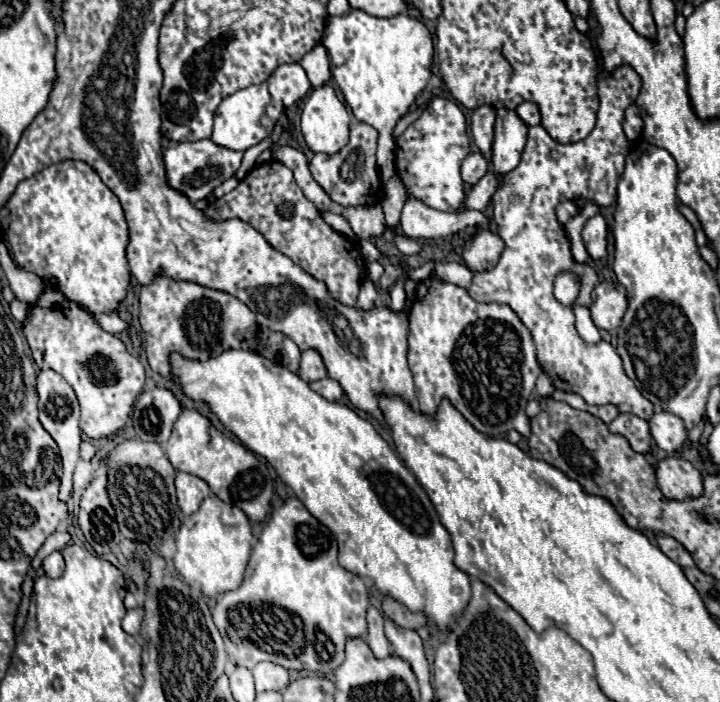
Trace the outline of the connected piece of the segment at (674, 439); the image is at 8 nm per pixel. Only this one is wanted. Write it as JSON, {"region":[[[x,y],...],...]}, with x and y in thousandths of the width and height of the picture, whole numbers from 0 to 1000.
{"region":[[[911,585],[903,600],[903,617],[917,640],[925,645],[944,642],[956,625],[956,617],[950,611],[950,603],[944,594],[928,588],[928,585]]]}

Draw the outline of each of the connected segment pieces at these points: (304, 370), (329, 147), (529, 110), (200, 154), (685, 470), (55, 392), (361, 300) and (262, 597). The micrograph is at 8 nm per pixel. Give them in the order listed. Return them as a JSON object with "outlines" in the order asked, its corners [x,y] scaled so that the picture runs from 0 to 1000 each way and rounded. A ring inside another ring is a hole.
{"outlines":[[[[428,497],[419,503],[419,514],[417,514],[417,531],[414,531],[422,543],[439,543],[439,540],[450,540],[453,523],[450,514],[444,509],[444,503],[439,503],[439,497]]],[[[458,121],[436,127],[419,155],[417,187],[436,218],[464,221],[483,204],[486,164]]],[[[736,144],[722,147],[722,150],[717,152],[717,161],[719,161],[719,167],[722,167],[731,178],[750,178],[750,155],[747,155],[744,147],[736,147]]],[[[281,198],[269,204],[242,204],[242,209],[228,212],[225,224],[228,224],[233,264],[247,275],[258,278],[267,289],[272,289],[289,281],[297,272],[297,266],[303,266],[308,258],[319,255],[331,244],[336,229],[336,215],[311,212],[292,198]]],[[[925,651],[911,662],[914,694],[928,711],[969,708],[975,702],[975,674],[947,651]]],[[[72,526],[53,531],[53,551],[50,554],[53,554],[53,563],[56,563],[56,571],[53,571],[56,603],[83,637],[83,651],[86,651],[86,662],[89,662],[89,677],[86,677],[86,691],[83,691],[83,711],[94,714],[97,702],[100,702],[100,671],[103,671],[103,665],[111,654],[111,628],[114,628],[111,625],[111,608],[108,608],[111,577],[108,577],[103,554]]],[[[506,397],[506,400],[503,400],[494,437],[497,437],[500,443],[511,443],[511,440],[519,437],[519,415],[517,415],[517,400],[514,400],[514,397]]],[[[400,711],[389,725],[378,728],[358,774],[350,782],[350,793],[339,819],[339,828],[331,839],[303,850],[300,865],[294,868],[297,887],[306,899],[314,899],[322,919],[317,919],[319,942],[336,950],[350,950],[361,942],[378,942],[392,950],[414,950],[414,956],[436,956],[442,962],[458,962],[478,944],[478,922],[489,907],[506,910],[511,902],[508,868],[514,865],[511,839],[494,816],[483,816],[469,802],[469,774],[461,756],[439,742],[428,725],[414,711]],[[447,899],[464,919],[467,927],[456,944],[442,942],[439,930],[439,902]]]]}

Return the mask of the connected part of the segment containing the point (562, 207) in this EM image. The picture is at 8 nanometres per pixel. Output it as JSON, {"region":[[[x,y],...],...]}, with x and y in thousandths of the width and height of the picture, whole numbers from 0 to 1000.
{"region":[[[781,286],[781,289],[772,295],[772,312],[775,312],[781,321],[789,318],[789,312],[794,312],[800,303],[803,303],[803,295],[800,295],[800,289],[794,289],[794,286]]]}

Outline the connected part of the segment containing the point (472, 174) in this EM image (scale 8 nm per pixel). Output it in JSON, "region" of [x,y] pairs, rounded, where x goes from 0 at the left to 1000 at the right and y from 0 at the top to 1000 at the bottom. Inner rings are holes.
{"region":[[[653,218],[642,232],[642,258],[647,264],[661,264],[675,244],[678,244],[678,229],[669,224],[669,218]]]}

